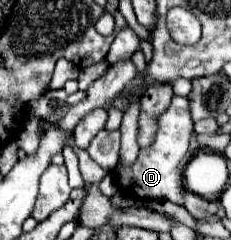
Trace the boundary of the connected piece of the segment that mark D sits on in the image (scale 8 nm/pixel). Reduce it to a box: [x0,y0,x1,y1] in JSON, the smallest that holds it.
[118,96,194,204]

